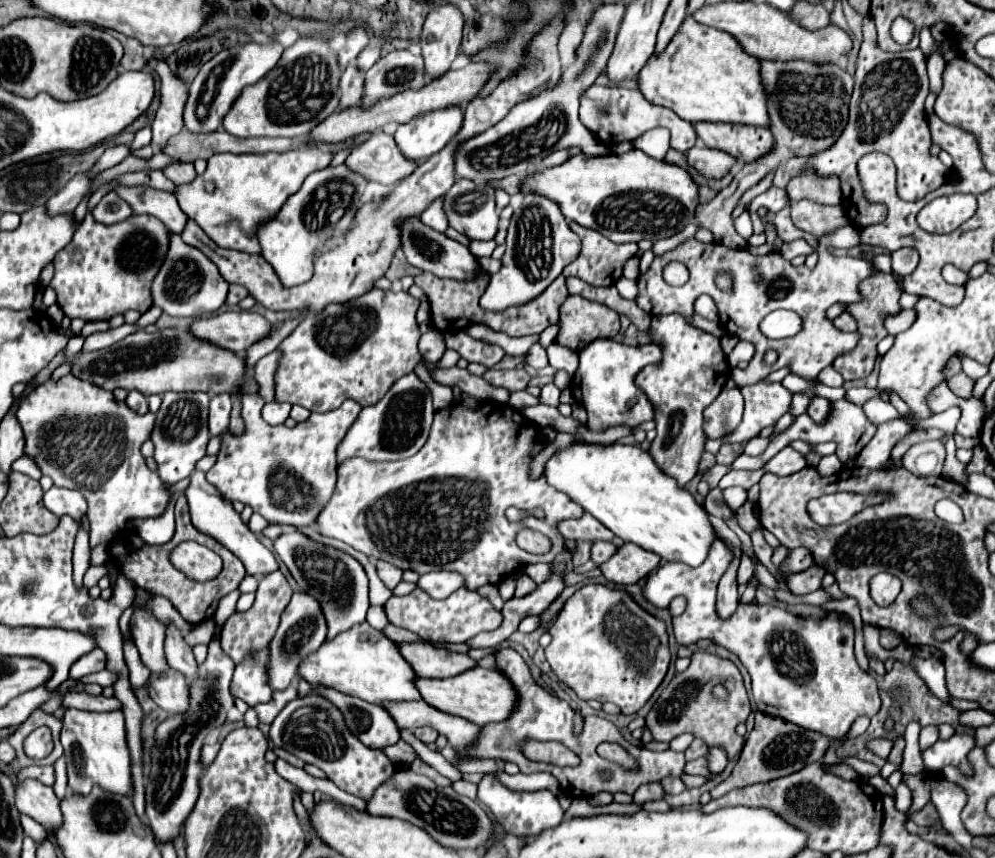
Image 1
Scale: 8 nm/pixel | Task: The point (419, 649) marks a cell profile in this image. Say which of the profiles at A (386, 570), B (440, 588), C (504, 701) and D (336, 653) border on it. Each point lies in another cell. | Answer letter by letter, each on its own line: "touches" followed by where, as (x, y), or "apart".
A: apart
B: apart
C: touches (449, 676)
D: touches (407, 660)

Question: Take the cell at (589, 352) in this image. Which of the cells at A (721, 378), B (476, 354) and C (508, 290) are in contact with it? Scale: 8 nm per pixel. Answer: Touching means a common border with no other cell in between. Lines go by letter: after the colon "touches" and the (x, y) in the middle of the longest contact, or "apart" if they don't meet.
A: touches (640, 369)
B: apart
C: apart

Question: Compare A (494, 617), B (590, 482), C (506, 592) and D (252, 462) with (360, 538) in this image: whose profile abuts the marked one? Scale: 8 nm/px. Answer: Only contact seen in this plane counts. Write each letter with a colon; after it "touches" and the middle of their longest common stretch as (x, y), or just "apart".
A: touches (469, 588)
B: touches (562, 492)
C: touches (505, 578)
D: touches (331, 496)

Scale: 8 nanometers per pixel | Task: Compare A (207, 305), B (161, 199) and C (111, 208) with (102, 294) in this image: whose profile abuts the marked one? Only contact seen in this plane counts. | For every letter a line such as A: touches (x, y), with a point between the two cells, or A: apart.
A: touches (159, 268)
B: touches (155, 217)
C: touches (109, 224)

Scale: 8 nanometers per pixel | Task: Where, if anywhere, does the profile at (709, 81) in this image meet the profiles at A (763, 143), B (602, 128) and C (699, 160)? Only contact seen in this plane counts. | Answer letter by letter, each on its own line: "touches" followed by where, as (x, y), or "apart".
A: touches (732, 124)
B: touches (665, 107)
C: apart

